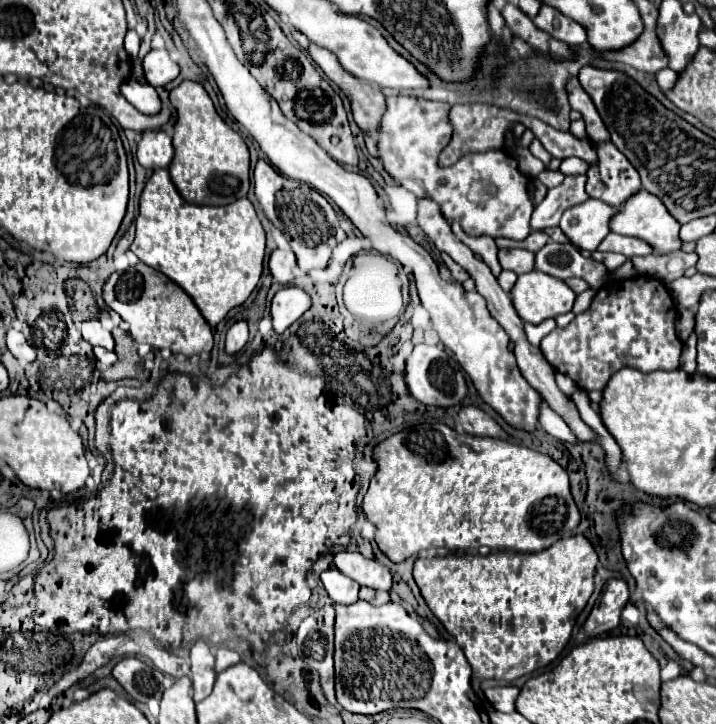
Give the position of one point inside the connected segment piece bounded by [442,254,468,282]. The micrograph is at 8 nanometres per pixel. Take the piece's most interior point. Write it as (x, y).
(459, 274)

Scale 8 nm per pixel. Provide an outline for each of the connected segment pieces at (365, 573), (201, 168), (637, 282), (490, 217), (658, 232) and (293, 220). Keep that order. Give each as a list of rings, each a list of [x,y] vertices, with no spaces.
[[[338,552],[334,556],[334,564],[342,574],[356,580],[360,586],[368,586],[374,590],[390,590],[392,586],[390,570],[376,560],[364,558],[360,552]]]
[[[182,82],[170,92],[178,110],[174,126],[174,158],[168,166],[174,186],[190,204],[226,206],[244,198],[250,188],[250,152],[246,142],[214,110],[212,100],[198,82]]]
[[[638,276],[638,278],[626,278],[626,280],[610,280],[606,282],[594,296],[590,308],[582,314],[578,314],[566,328],[554,328],[540,344],[542,354],[546,360],[558,370],[560,374],[570,376],[576,386],[584,390],[604,390],[608,378],[624,368],[632,366],[640,372],[654,372],[654,370],[676,370],[680,362],[680,352],[682,352],[682,342],[676,334],[676,306],[666,290],[666,284],[648,278],[648,276]]]
[[[390,96],[388,110],[382,118],[380,138],[378,138],[378,154],[386,168],[386,172],[398,180],[406,190],[414,192],[418,198],[432,198],[446,220],[460,220],[462,228],[468,234],[488,234],[492,238],[506,236],[514,240],[524,240],[530,234],[530,214],[534,210],[528,196],[528,176],[520,174],[518,162],[508,156],[504,150],[490,150],[478,154],[466,154],[456,164],[444,168],[438,164],[440,152],[452,137],[452,126],[448,124],[448,104],[430,102],[416,96]]]
[[[640,190],[638,194],[634,194],[620,210],[620,214],[616,214],[610,222],[610,230],[612,232],[618,232],[622,236],[634,236],[634,238],[640,238],[644,242],[648,242],[654,250],[654,254],[668,254],[668,252],[674,252],[674,250],[680,250],[682,248],[682,242],[680,242],[680,224],[668,214],[668,210],[664,210],[664,204],[660,202],[660,198],[656,198],[654,194],[646,192],[646,190]]]
[[[258,160],[254,168],[254,184],[256,184],[256,198],[262,206],[262,212],[286,236],[286,240],[290,242],[298,258],[298,266],[306,272],[314,268],[324,268],[332,256],[332,250],[342,240],[346,240],[346,232],[340,228],[338,214],[332,208],[332,204],[308,184],[284,178],[266,160]]]

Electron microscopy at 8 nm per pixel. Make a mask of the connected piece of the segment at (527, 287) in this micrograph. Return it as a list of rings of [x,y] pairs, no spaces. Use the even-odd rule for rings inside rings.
[[[538,270],[520,274],[512,288],[512,304],[520,318],[530,324],[570,312],[574,298],[576,294],[562,280]]]

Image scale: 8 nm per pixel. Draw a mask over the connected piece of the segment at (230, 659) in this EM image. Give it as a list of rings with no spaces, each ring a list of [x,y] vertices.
[[[218,648],[216,650],[216,672],[222,672],[228,666],[234,666],[238,662],[240,662],[240,656],[236,652],[226,650],[226,648]]]

